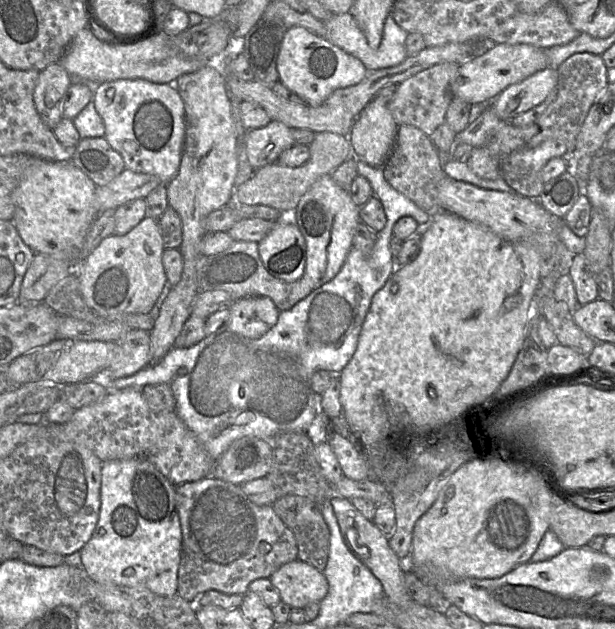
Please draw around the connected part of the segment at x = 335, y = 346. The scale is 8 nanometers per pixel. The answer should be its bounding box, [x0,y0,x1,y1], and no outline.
[99,161,432,463]

